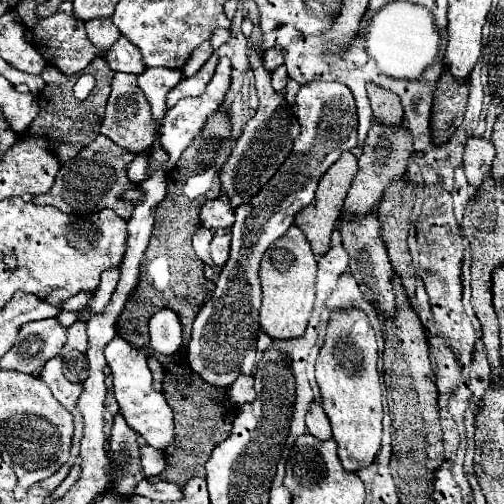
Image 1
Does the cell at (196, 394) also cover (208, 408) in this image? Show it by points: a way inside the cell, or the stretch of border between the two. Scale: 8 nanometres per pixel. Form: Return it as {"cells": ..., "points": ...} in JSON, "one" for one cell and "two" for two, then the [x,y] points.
{"cells":"one","points":[[204,400]]}

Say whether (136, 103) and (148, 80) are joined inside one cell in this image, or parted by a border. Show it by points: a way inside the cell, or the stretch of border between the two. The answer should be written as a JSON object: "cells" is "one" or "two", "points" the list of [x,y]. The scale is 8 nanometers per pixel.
{"cells":"two","points":[[137,76],[139,87],[141,88],[141,91],[143,91],[144,96],[147,98],[148,104],[151,104],[152,116],[155,118],[157,127]]}

